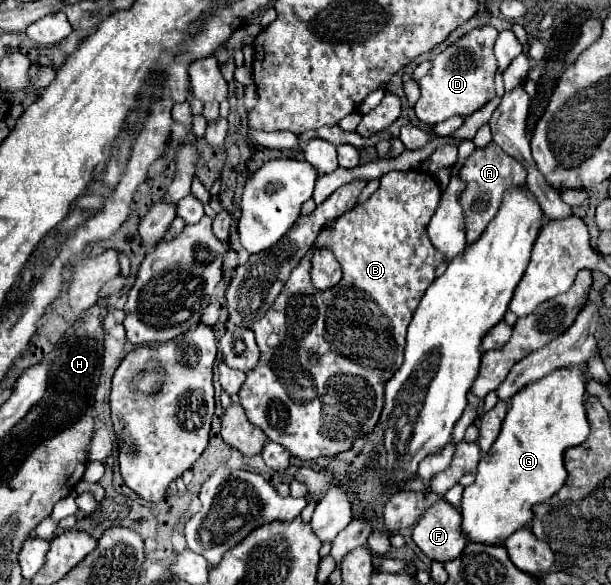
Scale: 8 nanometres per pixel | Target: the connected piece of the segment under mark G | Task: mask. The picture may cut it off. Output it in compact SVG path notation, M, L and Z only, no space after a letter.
M586 364L582 366L562 366L540 382L526 384L518 394L510 398L510 408L506 412L506 420L502 422L502 430L488 450L480 458L476 468L476 480L464 488L462 496L462 530L468 540L480 544L500 544L512 532L522 528L532 520L532 506L548 500L556 494L566 482L564 468L564 452L572 446L580 446L588 434L590 424L586 420L584 410L584 392L586 392Z

